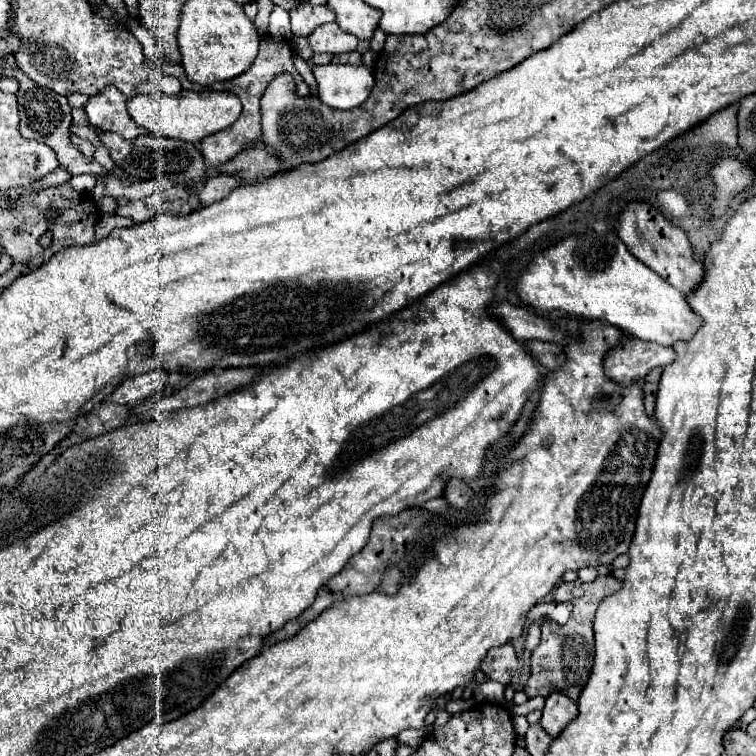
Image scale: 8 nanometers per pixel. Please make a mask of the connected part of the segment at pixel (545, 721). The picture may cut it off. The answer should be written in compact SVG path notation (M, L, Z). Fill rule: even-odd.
M552 693L546 699L546 705L542 709L540 725L546 729L548 735L558 737L558 733L578 715L578 705L566 697L566 693Z

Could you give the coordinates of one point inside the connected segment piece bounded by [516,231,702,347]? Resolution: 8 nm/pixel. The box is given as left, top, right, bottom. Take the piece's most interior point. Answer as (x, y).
(593, 276)

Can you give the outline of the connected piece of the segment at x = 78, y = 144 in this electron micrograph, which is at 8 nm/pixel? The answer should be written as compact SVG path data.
M72 135L72 145L74 145L78 151L82 151L86 157L92 157L92 155L94 155L94 145L92 145L88 139L82 139L82 137Z

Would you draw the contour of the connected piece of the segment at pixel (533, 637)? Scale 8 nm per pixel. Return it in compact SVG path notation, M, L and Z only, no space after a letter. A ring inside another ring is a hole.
M544 616L542 618L540 618L539 620L533 622L528 629L528 633L527 633L527 638L525 641L525 648L532 651L533 649L535 649L539 643L540 643L540 639L541 639L541 625L544 621Z

